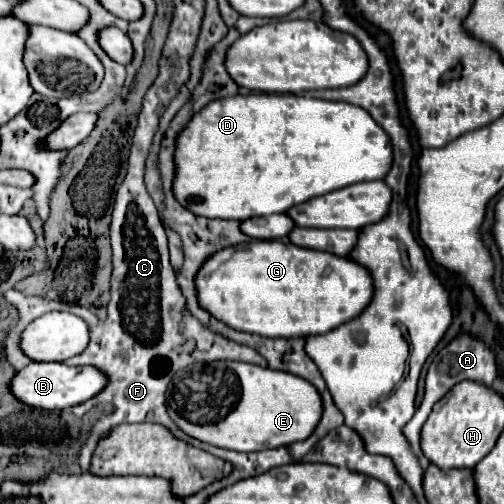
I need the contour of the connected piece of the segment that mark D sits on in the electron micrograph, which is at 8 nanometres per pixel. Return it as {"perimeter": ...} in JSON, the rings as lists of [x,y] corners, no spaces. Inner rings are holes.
{"perimeter":[[[268,93],[234,95],[234,97],[210,101],[204,109],[200,109],[198,113],[192,115],[192,119],[186,123],[186,127],[180,131],[180,135],[176,139],[174,165],[176,165],[176,181],[172,181],[172,193],[180,205],[188,207],[188,211],[192,211],[200,217],[244,221],[250,217],[286,213],[292,205],[304,203],[310,197],[318,197],[318,195],[330,193],[334,189],[342,189],[346,185],[352,185],[352,183],[384,179],[384,175],[388,173],[388,169],[392,165],[392,147],[390,147],[390,139],[384,133],[384,129],[380,129],[380,125],[376,125],[376,121],[372,121],[372,117],[368,117],[368,113],[364,109],[358,109],[356,105],[346,105],[340,101],[322,101],[322,99],[304,97],[304,95],[268,95]]]}

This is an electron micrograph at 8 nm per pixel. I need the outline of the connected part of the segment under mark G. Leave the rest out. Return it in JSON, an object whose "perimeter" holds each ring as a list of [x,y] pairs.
{"perimeter":[[[254,241],[212,253],[196,275],[200,307],[228,327],[262,337],[324,335],[354,319],[372,301],[370,273],[332,253],[280,241]]]}

